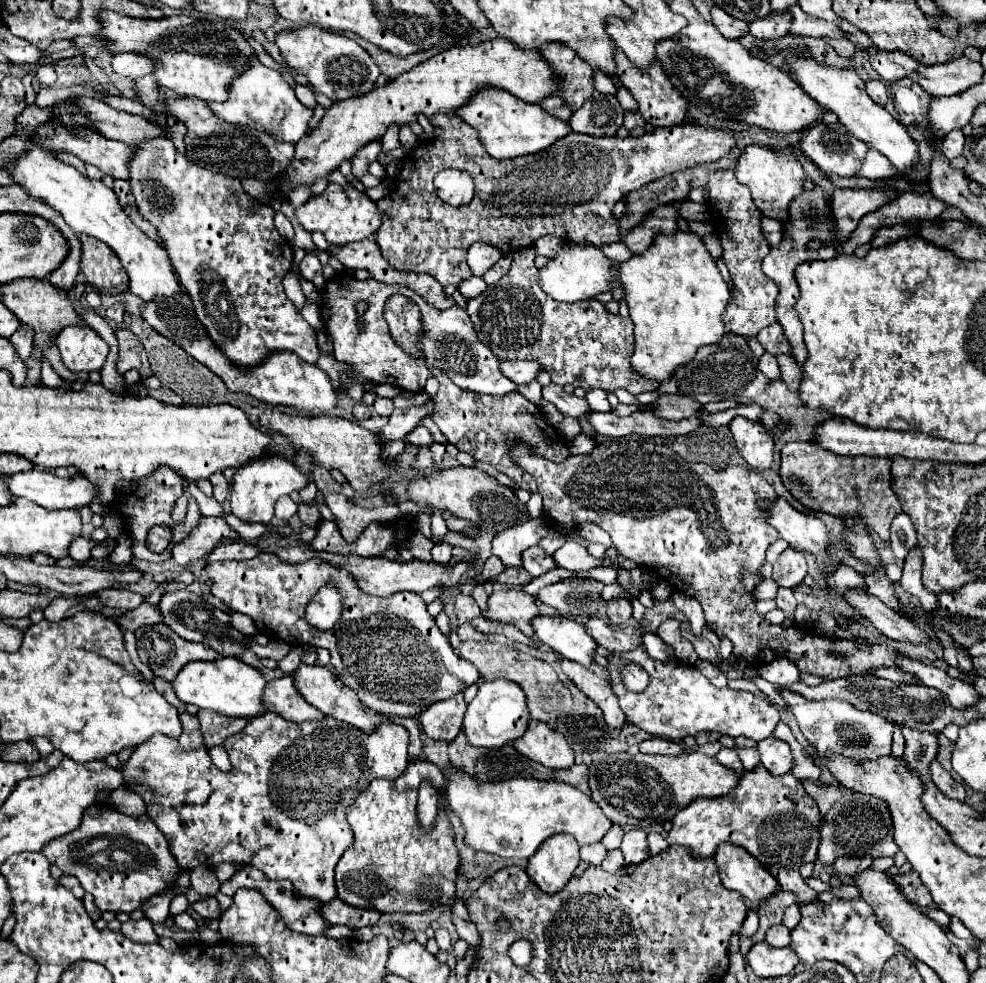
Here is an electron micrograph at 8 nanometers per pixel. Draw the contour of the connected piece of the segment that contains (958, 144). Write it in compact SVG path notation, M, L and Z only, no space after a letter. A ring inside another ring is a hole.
M952 130L952 132L948 132L948 136L944 136L944 144L942 144L944 158L952 160L952 158L960 156L962 148L964 148L964 134L962 134L962 130Z

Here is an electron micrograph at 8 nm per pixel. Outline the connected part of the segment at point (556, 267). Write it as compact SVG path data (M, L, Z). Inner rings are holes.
M564 242L556 258L550 258L548 264L538 274L540 288L558 302L578 302L594 298L600 292L608 292L610 282L620 284L618 268L610 264L610 260L602 254L600 248L584 242Z

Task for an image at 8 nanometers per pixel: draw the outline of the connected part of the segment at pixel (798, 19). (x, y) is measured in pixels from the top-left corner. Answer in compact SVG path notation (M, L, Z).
M792 6L790 12L794 14L794 22L790 32L794 36L806 36L806 38L836 38L836 40L846 40L848 36L844 36L836 24L808 16L802 12L800 6Z

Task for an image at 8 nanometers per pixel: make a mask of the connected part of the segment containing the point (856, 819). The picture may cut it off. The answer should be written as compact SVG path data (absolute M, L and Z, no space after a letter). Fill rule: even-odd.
M802 782L802 784L810 792L810 796L814 796L814 800L820 808L820 816L824 820L824 824L822 824L822 844L818 848L818 858L820 858L822 864L832 864L840 856L880 858L880 856L894 856L898 852L898 848L892 840L892 818L888 816L888 808L884 808L884 804L880 804L880 800L876 800L874 796L864 796L864 794L850 794L842 786L830 788L826 784L824 786L814 786L812 782Z

